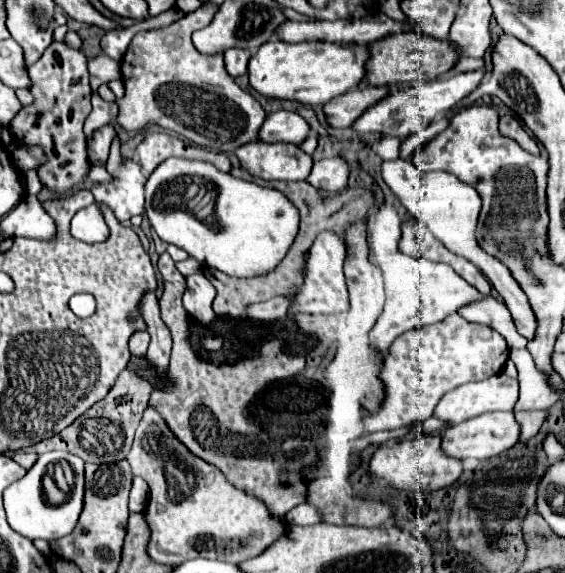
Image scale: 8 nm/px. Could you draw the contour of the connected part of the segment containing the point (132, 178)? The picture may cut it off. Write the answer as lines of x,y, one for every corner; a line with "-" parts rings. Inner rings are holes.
121,157
121,165
113,171
111,181
97,183
89,191
99,203
105,203
113,209
115,217
123,223
133,215
143,215
145,203
145,177
135,159

